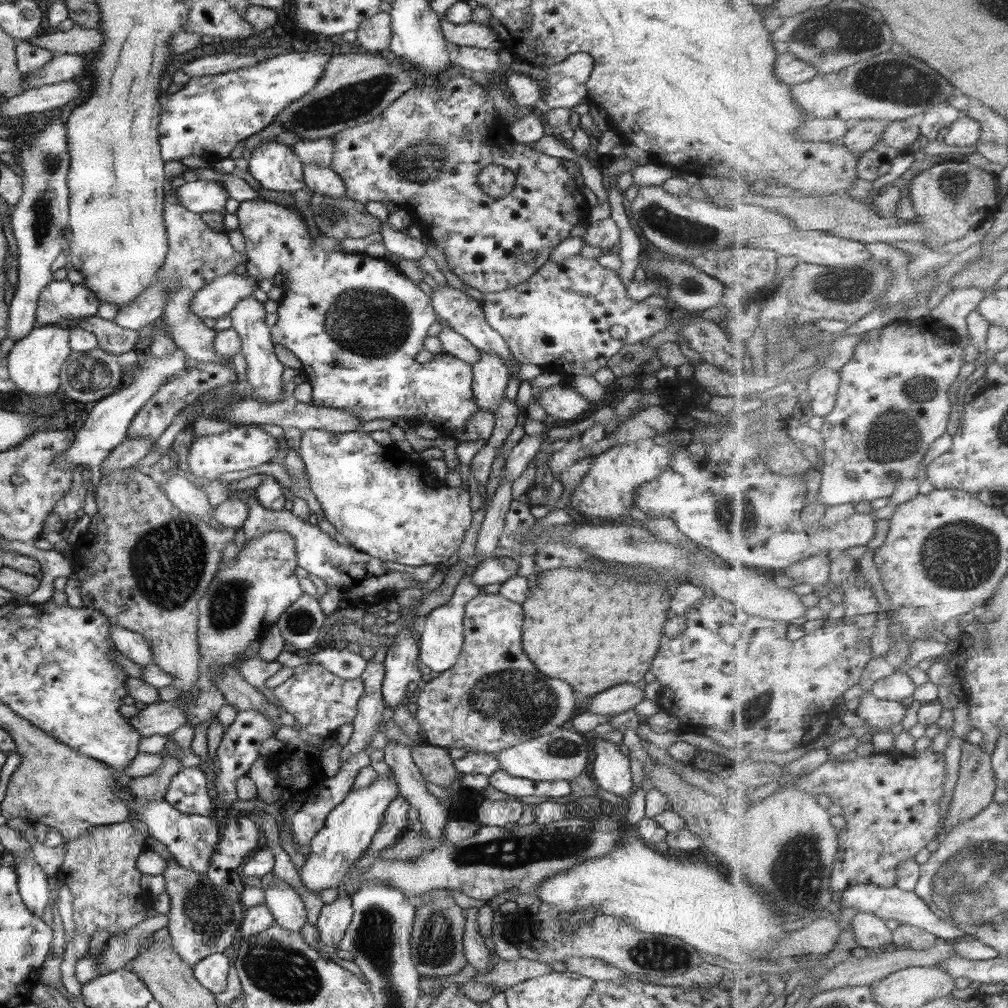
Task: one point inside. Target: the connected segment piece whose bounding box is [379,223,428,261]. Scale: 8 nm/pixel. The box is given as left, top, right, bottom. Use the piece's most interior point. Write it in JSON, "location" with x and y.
{"location":[400,243]}

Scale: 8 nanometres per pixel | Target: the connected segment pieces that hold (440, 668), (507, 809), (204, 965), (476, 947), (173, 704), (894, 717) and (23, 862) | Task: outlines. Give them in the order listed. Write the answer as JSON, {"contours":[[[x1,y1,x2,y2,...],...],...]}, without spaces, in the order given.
{"contours":[[[468,570,468,574,464,574,449,602,428,613,422,624,422,632,418,635,419,659,422,661,422,664,426,664,434,672,441,673,450,670,460,656,465,640,463,619,466,604,481,593,481,588,475,586,472,580,470,580,470,574,472,574,472,570]],[[484,799,475,811,475,820,484,826,508,827,510,822,520,820,524,802,513,800]],[[214,953,193,965,193,973,204,988,217,995,226,989,228,968,230,959,226,954]],[[478,908,465,910,465,931,463,934,463,952,467,964,474,966,478,973,488,973,490,969,490,950,486,947,484,938,479,932]],[[182,699,150,704,139,710,136,716,128,718,128,723,143,737,168,735,186,725,188,713,185,709,194,704,194,700,184,702]],[[870,692,869,696,862,698,857,715,878,729,888,730,906,718,908,709,898,700,881,700]],[[31,849,26,851,24,857,16,860,16,874,18,890,24,904,34,915,42,918,51,896,50,885,47,882,47,874,40,868]]]}

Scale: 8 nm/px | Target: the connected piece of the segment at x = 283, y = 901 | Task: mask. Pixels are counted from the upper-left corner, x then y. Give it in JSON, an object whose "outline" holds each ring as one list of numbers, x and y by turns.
{"outline":[[275,877,270,887,264,888,264,904,270,909,278,925,290,931,300,931,307,921,302,898,290,884]]}

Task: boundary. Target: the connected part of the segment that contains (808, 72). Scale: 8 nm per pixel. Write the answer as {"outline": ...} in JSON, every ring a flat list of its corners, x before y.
{"outline":[[790,50,787,53,779,54,776,71,778,71,781,82,792,86,810,82,820,75,816,65,798,58]]}

